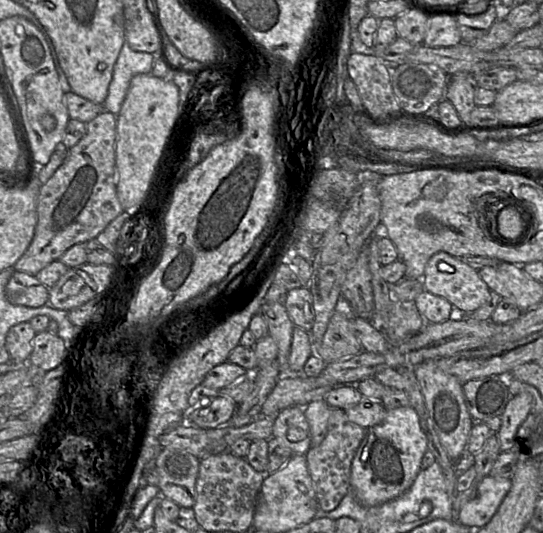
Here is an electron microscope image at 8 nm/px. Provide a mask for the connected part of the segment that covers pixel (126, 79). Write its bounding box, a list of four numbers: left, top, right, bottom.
[103,40,158,116]

